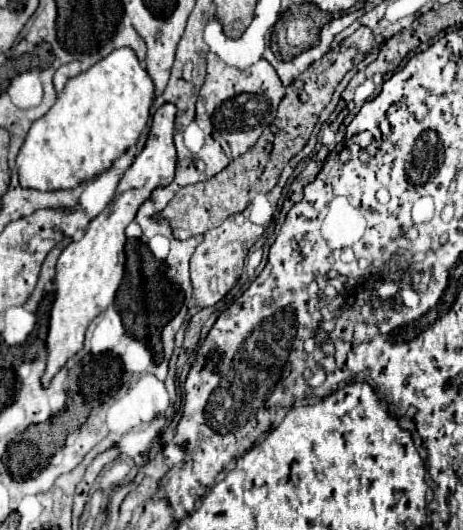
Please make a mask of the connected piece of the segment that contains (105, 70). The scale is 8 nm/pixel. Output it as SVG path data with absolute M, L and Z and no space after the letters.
M130 48L114 50L110 56L96 62L90 70L68 80L54 106L30 126L28 136L16 158L20 186L40 192L70 190L80 186L82 182L100 176L114 164L116 158L120 158L130 146L138 142L150 118L152 102L154 102L154 84L148 72L140 66L136 54Z

